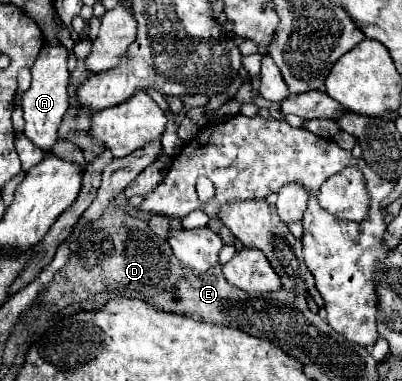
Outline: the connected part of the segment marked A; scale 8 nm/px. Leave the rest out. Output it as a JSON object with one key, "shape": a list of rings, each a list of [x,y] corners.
{"shape":[[[44,44],[34,66],[32,66],[32,86],[18,100],[18,104],[24,110],[24,122],[26,122],[24,136],[44,152],[48,152],[60,140],[58,138],[58,126],[62,122],[62,116],[68,110],[66,58],[68,58],[68,50],[64,46]]]}

